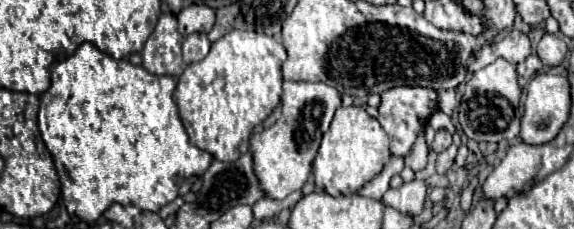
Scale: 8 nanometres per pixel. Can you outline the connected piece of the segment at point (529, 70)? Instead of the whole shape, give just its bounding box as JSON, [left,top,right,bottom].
[516,53,542,79]

